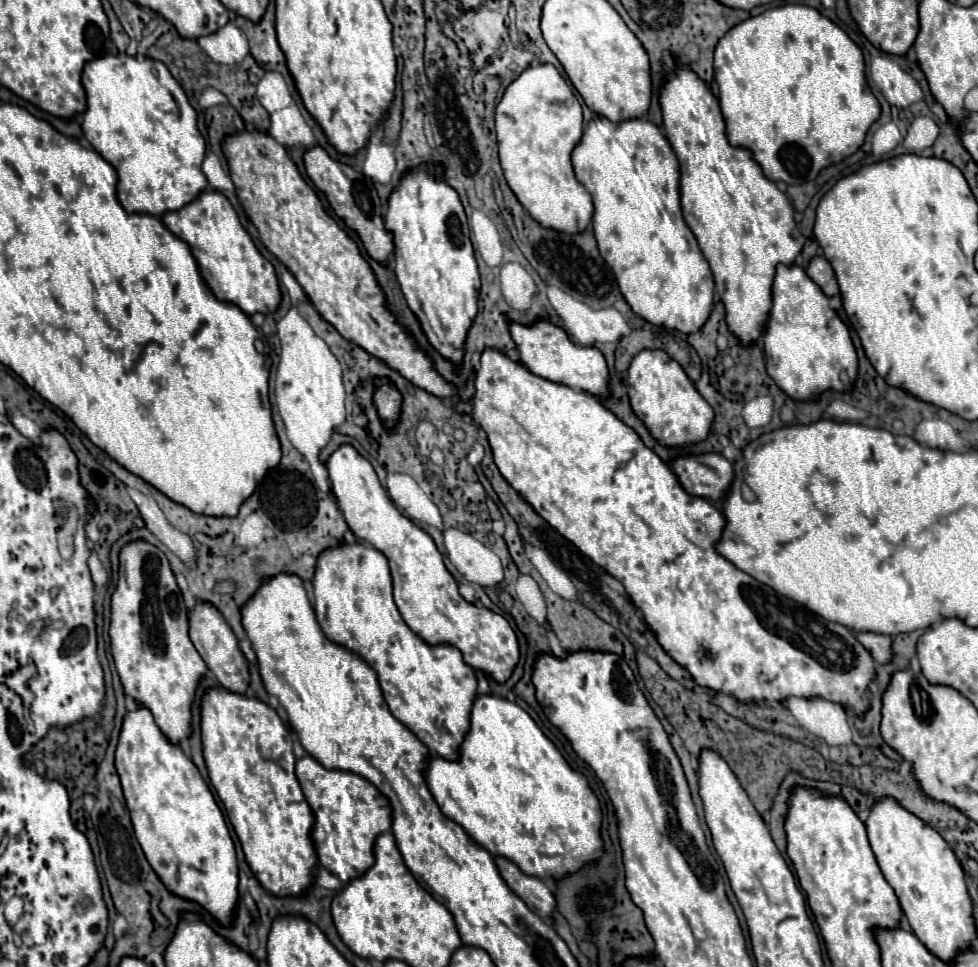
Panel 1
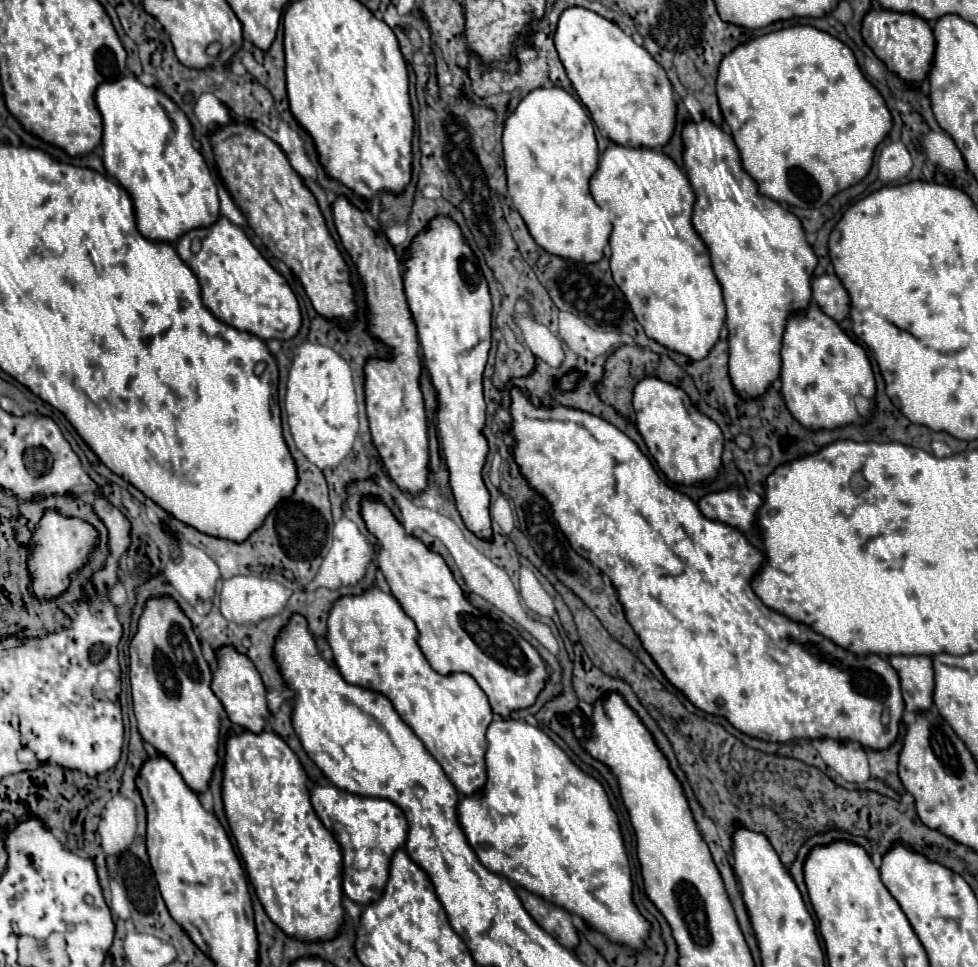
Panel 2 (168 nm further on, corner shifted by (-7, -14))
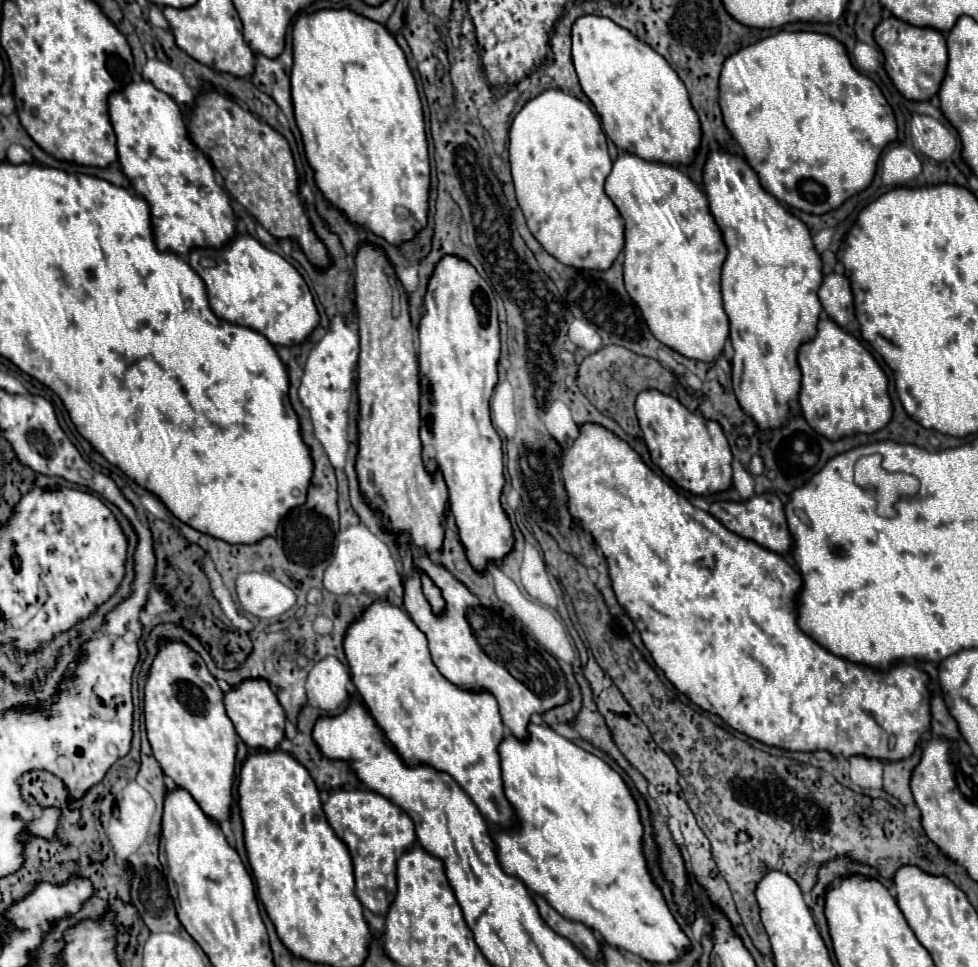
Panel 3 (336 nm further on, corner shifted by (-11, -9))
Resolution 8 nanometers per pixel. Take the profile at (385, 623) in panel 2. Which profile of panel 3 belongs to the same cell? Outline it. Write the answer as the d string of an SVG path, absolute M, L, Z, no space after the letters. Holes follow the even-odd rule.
M375 601L357 621L353 621L345 635L345 655L355 687L363 695L367 709L405 765L427 765L435 771L451 775L493 827L515 829L517 817L503 793L501 781L501 759L497 747L505 739L505 727L495 697L491 693L463 691L447 681L431 661L423 631L417 629L403 609L393 607L387 601Z

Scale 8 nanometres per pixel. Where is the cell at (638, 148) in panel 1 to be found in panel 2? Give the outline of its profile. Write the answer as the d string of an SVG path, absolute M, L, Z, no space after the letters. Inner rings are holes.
M609 144L599 158L599 166L589 180L589 188L593 200L597 204L607 204L615 214L613 232L609 236L611 272L645 334L673 352L685 354L693 360L705 358L719 340L725 320L725 304L721 286L711 270L709 252L691 224L695 194L683 170L659 148Z

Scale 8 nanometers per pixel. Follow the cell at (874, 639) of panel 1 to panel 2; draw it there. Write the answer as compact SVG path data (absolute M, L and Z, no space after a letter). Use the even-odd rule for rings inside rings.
M889 656L889 664L897 670L905 708L921 712L933 704L933 668L929 656Z

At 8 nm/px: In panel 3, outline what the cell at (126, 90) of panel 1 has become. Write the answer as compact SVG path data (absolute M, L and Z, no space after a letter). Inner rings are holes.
M139 81L127 85L109 97L109 115L117 135L117 151L123 173L133 183L137 195L141 195L151 207L151 221L155 229L155 243L159 251L169 251L175 255L189 255L195 247L221 249L237 233L237 215L231 207L229 195L217 185L215 173L207 157L189 141L187 127L181 117L179 105L163 91L155 89L149 81Z

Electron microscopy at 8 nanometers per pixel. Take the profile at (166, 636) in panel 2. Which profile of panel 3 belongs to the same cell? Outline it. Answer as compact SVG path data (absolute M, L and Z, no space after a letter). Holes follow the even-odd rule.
M163 641L159 655L153 661L147 685L145 685L145 727L155 759L163 773L173 779L179 789L185 789L203 809L203 813L221 823L231 817L233 783L235 783L235 755L237 755L237 733L233 723L227 719L223 691L219 689L213 675L207 671L203 659L189 651L183 643Z

